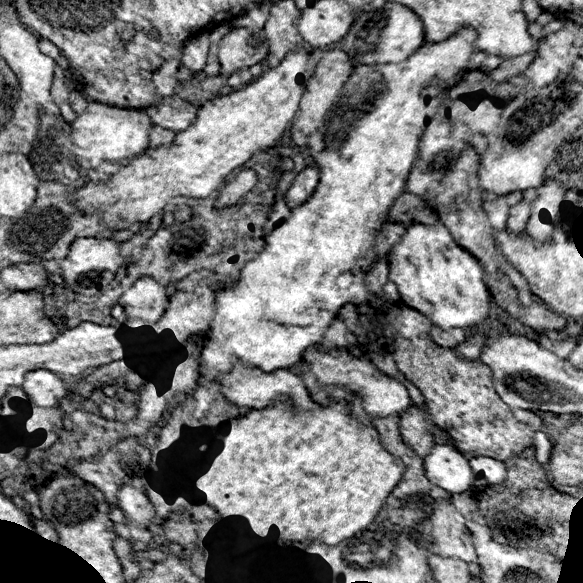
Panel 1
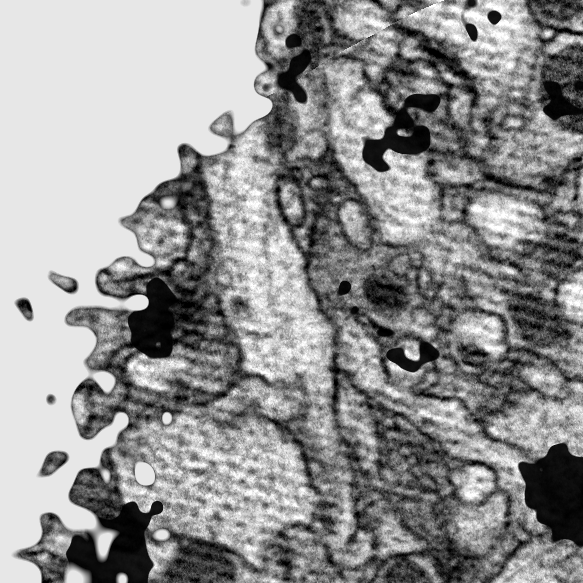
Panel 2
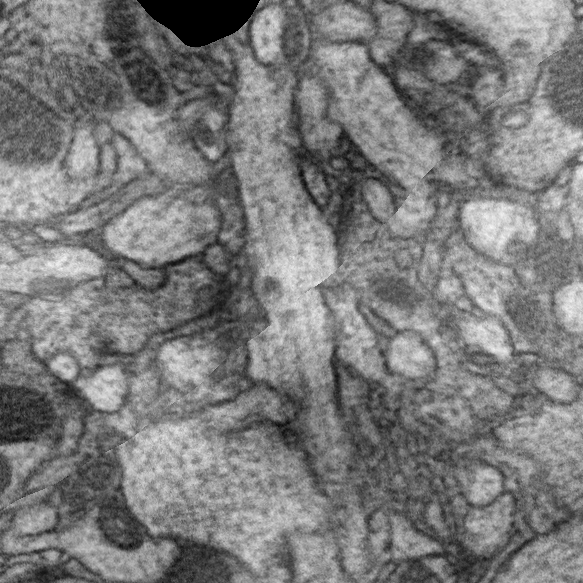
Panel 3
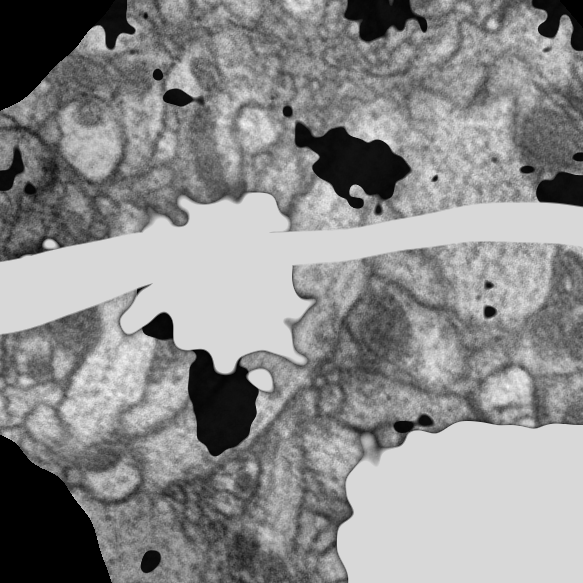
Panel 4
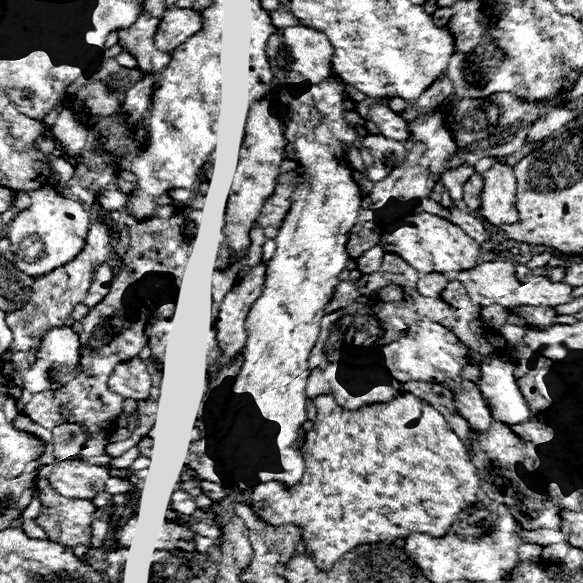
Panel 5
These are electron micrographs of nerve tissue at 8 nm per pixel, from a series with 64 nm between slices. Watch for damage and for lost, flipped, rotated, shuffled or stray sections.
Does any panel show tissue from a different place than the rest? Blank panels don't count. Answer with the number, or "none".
none

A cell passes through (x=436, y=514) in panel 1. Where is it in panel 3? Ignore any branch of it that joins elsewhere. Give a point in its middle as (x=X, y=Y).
(x=53, y=473)

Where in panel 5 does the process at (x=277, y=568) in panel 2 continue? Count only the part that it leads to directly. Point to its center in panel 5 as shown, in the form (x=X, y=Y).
(x=382, y=570)

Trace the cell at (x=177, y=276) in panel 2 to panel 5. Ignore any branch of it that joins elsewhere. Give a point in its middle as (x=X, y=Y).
(x=369, y=263)

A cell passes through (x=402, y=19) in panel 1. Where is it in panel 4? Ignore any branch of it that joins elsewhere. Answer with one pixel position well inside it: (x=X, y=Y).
(x=109, y=468)

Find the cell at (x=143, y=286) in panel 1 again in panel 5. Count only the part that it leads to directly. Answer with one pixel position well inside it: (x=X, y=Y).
(x=130, y=380)

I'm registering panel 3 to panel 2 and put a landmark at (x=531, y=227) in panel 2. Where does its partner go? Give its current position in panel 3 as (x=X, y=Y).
(x=521, y=226)

